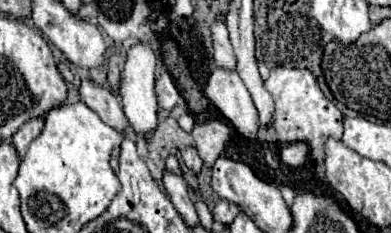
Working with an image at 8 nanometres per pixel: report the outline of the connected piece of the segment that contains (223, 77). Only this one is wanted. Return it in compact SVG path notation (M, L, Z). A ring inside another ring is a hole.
M212 68L204 92L208 100L222 112L228 122L232 122L232 126L242 136L256 138L258 114L250 92L246 90L238 72L228 72L226 68Z

